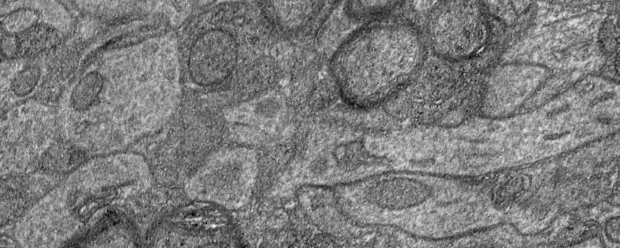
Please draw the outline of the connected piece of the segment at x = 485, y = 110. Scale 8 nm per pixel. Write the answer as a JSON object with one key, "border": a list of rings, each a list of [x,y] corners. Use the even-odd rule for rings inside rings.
{"border":[[[497,63],[485,75],[485,91],[479,113],[489,118],[509,117],[520,111],[523,103],[552,75],[541,65],[527,63]]]}

